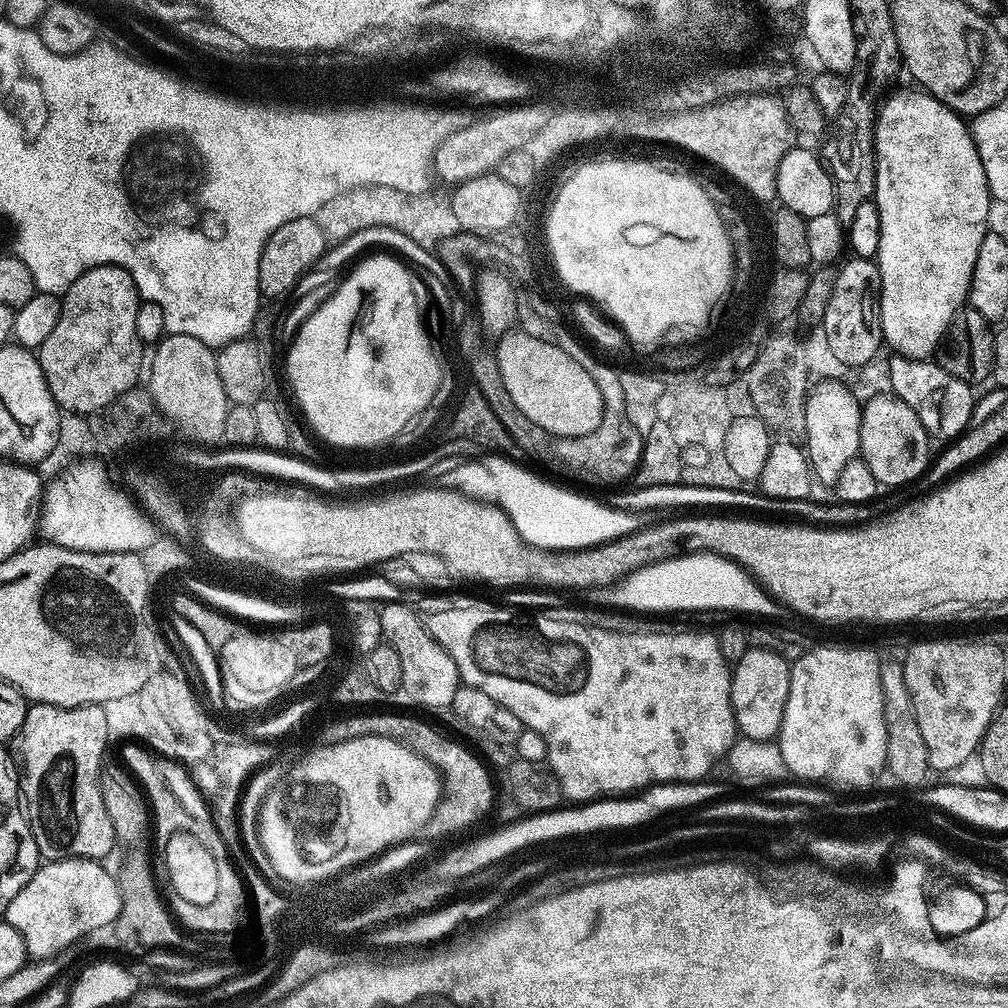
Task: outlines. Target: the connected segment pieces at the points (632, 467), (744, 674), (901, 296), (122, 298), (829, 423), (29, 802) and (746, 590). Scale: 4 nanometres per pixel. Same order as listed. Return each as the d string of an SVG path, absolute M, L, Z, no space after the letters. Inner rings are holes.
M583 343L576 347L576 352L571 352L570 358L574 358L574 362L578 362L582 370L590 374L590 378L594 378L594 386L598 386L602 394L604 413L598 426L590 430L590 434L560 438L558 443L552 444L556 452L539 452L535 459L548 464L560 464L564 460L566 471L573 472L578 479L585 480L588 484L601 484L604 488L611 484L620 484L623 480L631 481L640 464L640 456L644 453L644 437L626 414L626 398L622 398L620 372L600 360L595 360Z
M749 647L740 660L735 661L732 673L732 712L741 737L769 740L779 733L786 698L790 690L790 664L778 654L765 648Z
M915 91L900 92L897 96L890 97L885 102L884 108L882 104L876 117L876 190L874 203L880 219L880 237L874 259L876 267L880 269L880 321L882 322L884 344L887 347L892 347L891 351L895 355L904 356L907 360L927 360L939 349L956 313L965 307L968 299L968 287L972 281L974 262L978 258L978 250L982 246L985 236L989 235L990 232L987 224L990 193L983 162L980 161L969 125L951 108L947 108L942 102L929 96L927 92Z
M113 264L86 270L63 292L58 326L54 326L50 338L42 342L38 349L38 359L52 397L65 413L101 412L107 404L112 404L119 396L137 387L140 367L146 364L146 348L138 334L138 310L141 303L140 294L128 271Z
M820 378L809 387L805 398L805 430L802 437L808 466L817 481L835 485L846 462L860 456L861 401L847 388L844 380Z
M33 703L28 709L26 718L22 722L20 731L14 737L14 745L16 744L16 752L14 748L14 756L18 761L18 779L20 781L20 791L22 793L22 804L26 809L28 817L28 825L32 827L34 834L34 842L38 846L41 857L45 861L54 860L99 860L103 861L104 856L108 856L114 852L116 848L116 838L114 834L114 826L110 814L106 810L106 802L102 802L102 790L100 789L100 778L102 769L100 763L104 760L104 747L108 744L110 733L107 730L106 714L103 707L98 704L87 704L86 706L78 706L77 708L59 708L53 704Z
M690 552L640 568L615 582L593 586L582 596L592 606L622 608L638 612L690 612L692 610L722 610L772 618L782 612L779 601L773 600L751 573L735 560L713 552Z

